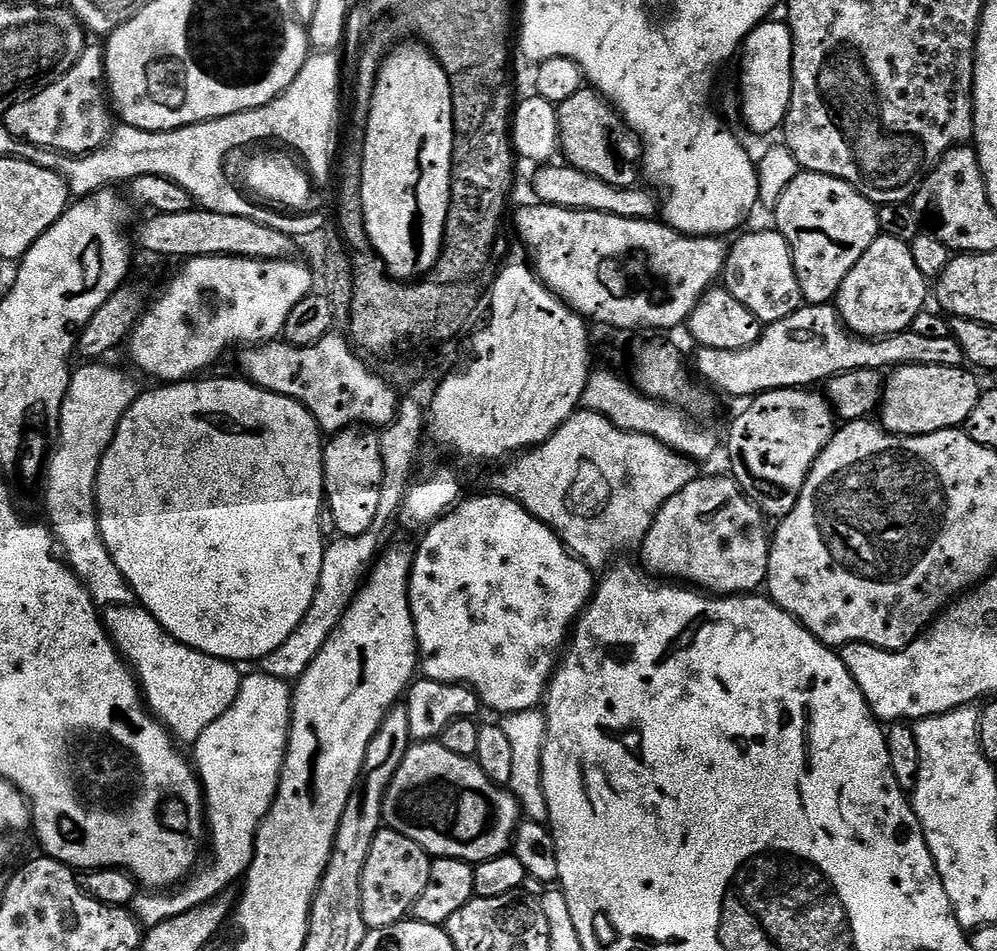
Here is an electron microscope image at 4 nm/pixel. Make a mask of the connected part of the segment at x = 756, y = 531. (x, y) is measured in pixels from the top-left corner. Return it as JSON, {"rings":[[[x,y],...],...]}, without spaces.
{"rings":[[[724,474],[724,476],[704,476],[701,475],[694,482],[690,482],[690,486],[686,486],[678,494],[674,494],[674,498],[670,498],[658,510],[658,514],[654,518],[654,522],[650,526],[650,530],[646,534],[646,538],[639,545],[638,553],[644,561],[643,567],[647,569],[653,577],[667,578],[672,582],[683,582],[685,585],[691,586],[696,590],[703,590],[708,594],[715,594],[718,596],[738,596],[741,594],[752,594],[757,591],[756,588],[765,583],[768,578],[768,550],[770,547],[770,524],[763,512],[759,508],[755,508],[751,502],[746,498],[746,494],[737,486],[735,480],[731,475]]]}

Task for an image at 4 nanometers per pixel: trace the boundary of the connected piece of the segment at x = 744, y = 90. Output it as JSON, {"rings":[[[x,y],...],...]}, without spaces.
{"rings":[[[770,19],[749,34],[743,42],[740,60],[740,104],[744,107],[744,120],[748,128],[758,135],[764,136],[783,125],[788,107],[790,106],[790,94],[792,93],[792,30],[787,23],[779,24]]]}

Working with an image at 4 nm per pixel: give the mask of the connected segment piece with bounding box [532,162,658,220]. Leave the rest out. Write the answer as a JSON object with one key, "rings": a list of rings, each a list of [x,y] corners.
{"rings":[[[549,163],[537,171],[540,173],[537,174],[536,181],[532,184],[533,190],[536,191],[535,199],[537,201],[557,204],[560,208],[570,210],[594,210],[602,214],[614,214],[618,218],[634,218],[635,220],[647,220],[657,215],[658,200],[656,204],[655,198],[651,196],[653,193],[647,187],[610,186],[610,182],[602,182],[582,170],[565,166],[563,163],[560,163],[561,165],[556,163]]]}

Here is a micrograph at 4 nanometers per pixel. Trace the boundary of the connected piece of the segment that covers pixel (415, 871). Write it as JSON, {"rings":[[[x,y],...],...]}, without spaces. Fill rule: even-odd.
{"rings":[[[381,827],[370,846],[370,854],[362,870],[362,918],[365,929],[394,926],[405,919],[418,898],[422,898],[426,882],[430,882],[432,862],[433,857],[422,846],[418,846],[418,842],[406,838],[406,834],[398,830]]]}

